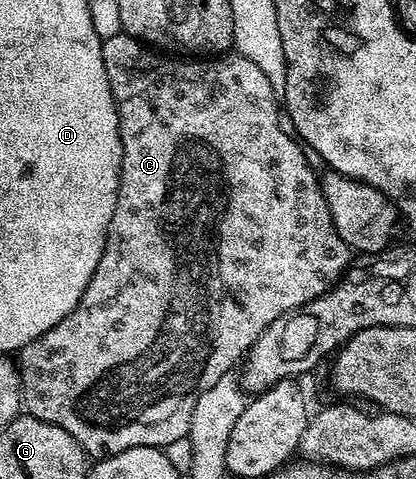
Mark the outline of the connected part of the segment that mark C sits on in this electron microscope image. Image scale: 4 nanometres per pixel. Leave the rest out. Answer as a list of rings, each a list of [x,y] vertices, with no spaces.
[[[120,33],[103,40],[101,61],[105,61],[105,77],[109,77],[109,89],[113,93],[113,101],[119,114],[119,136],[123,146],[117,205],[113,209],[113,217],[109,221],[105,249],[101,253],[101,261],[97,261],[97,269],[93,269],[93,277],[89,277],[89,285],[85,285],[85,293],[81,293],[81,301],[77,301],[77,305],[66,317],[61,321],[57,321],[57,325],[53,325],[53,329],[41,333],[41,337],[29,341],[29,345],[25,345],[17,353],[19,388],[23,398],[21,404],[22,410],[26,414],[32,415],[34,419],[49,421],[53,425],[65,429],[65,433],[69,433],[69,437],[73,437],[73,441],[77,441],[77,445],[81,445],[83,454],[95,461],[107,459],[111,455],[121,453],[125,449],[137,449],[138,447],[166,449],[172,445],[173,441],[186,439],[189,433],[189,421],[193,417],[193,405],[197,405],[197,397],[201,397],[201,393],[205,393],[205,389],[217,385],[217,381],[221,381],[221,377],[232,370],[231,366],[235,362],[238,364],[246,356],[252,345],[255,344],[255,338],[269,325],[273,325],[273,321],[277,321],[279,315],[283,315],[287,311],[296,311],[298,307],[304,307],[306,303],[321,297],[328,289],[334,287],[343,278],[344,271],[347,270],[353,259],[347,242],[341,238],[333,225],[331,214],[329,213],[329,205],[323,196],[320,176],[318,174],[315,176],[315,171],[311,168],[310,161],[307,160],[308,152],[304,150],[300,140],[284,124],[284,128],[279,124],[279,115],[281,119],[280,100],[273,93],[273,85],[269,85],[265,73],[261,73],[261,68],[253,65],[253,61],[249,61],[249,57],[238,53],[224,53],[214,57],[168,57],[166,54],[140,43],[133,36]]]

